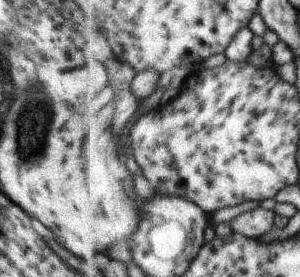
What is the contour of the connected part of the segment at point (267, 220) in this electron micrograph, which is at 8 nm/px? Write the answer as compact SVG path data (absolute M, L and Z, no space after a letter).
M263 207L244 212L229 222L236 232L256 239L260 239L268 231L272 231L275 227L274 223L276 223L275 210L268 210Z

